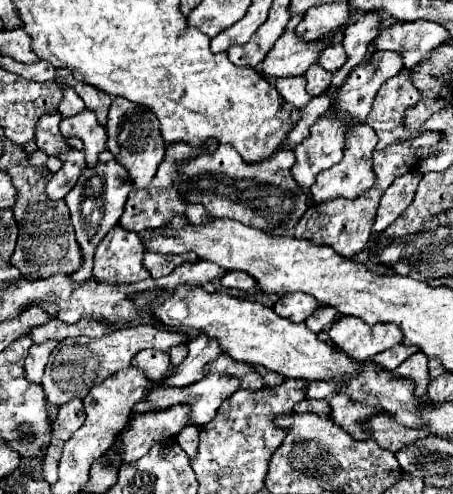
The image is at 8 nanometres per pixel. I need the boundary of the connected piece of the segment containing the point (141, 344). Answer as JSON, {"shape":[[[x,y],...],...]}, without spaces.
{"shape":[[[134,326],[134,328],[116,328],[112,334],[102,338],[66,338],[60,342],[60,348],[52,352],[46,372],[42,378],[42,386],[46,392],[46,400],[54,406],[62,406],[64,402],[72,398],[84,398],[94,384],[100,384],[100,380],[112,376],[112,372],[124,370],[130,366],[130,360],[136,356],[136,352],[144,348],[156,348],[168,352],[174,344],[186,342],[186,334],[166,330],[160,326]]]}

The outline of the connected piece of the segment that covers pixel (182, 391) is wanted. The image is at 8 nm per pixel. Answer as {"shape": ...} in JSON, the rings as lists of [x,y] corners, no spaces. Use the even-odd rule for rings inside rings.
{"shape":[[[208,374],[204,380],[188,386],[188,388],[164,388],[156,384],[146,398],[156,404],[158,410],[176,406],[176,404],[188,404],[192,408],[192,422],[204,426],[210,422],[222,400],[232,396],[240,388],[240,380],[234,376],[222,376],[222,374]]]}

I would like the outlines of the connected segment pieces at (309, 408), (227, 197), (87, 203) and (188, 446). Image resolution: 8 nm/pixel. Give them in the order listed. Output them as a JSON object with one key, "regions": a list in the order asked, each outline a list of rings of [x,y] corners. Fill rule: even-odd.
{"regions":[[[[302,400],[294,406],[294,412],[314,412],[318,416],[328,416],[328,402],[326,400]]],[[[220,144],[212,154],[200,154],[184,164],[180,162],[172,184],[180,198],[190,204],[202,204],[214,218],[232,218],[254,228],[264,228],[268,234],[288,236],[308,208],[308,196],[290,174],[292,164],[294,152],[290,150],[280,150],[258,164],[244,164],[232,146]]],[[[102,152],[100,160],[96,164],[96,168],[86,168],[76,184],[76,188],[72,188],[72,192],[66,196],[66,204],[70,208],[70,218],[74,224],[74,232],[76,232],[76,242],[80,244],[82,250],[82,266],[70,274],[70,278],[74,282],[88,282],[92,280],[92,260],[94,260],[94,252],[98,242],[108,234],[110,228],[114,228],[124,212],[128,194],[130,194],[130,176],[124,170],[122,164],[116,162],[116,158],[112,156],[112,152]]],[[[188,426],[176,438],[178,444],[180,444],[180,448],[188,454],[190,460],[194,460],[196,458],[196,452],[198,452],[198,432],[200,430],[196,426]]]]}

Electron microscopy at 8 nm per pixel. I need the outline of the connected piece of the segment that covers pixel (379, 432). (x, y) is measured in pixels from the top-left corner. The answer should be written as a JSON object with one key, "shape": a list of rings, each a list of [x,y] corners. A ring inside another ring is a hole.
{"shape":[[[388,412],[374,416],[372,420],[366,420],[366,428],[372,432],[372,438],[380,444],[380,448],[386,448],[390,452],[398,452],[400,448],[414,444],[416,440],[426,438],[430,432],[424,428],[408,428],[392,420]]]}

